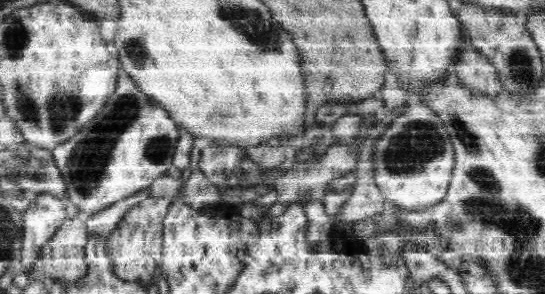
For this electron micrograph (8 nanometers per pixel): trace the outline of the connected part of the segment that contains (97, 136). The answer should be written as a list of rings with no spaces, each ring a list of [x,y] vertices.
[[[120,69],[116,91],[102,108],[102,113],[76,135],[55,145],[56,164],[60,166],[69,198],[78,212],[88,217],[96,215],[149,188],[170,169],[179,127],[168,119],[164,109],[148,99],[144,92],[136,89],[136,81]]]

